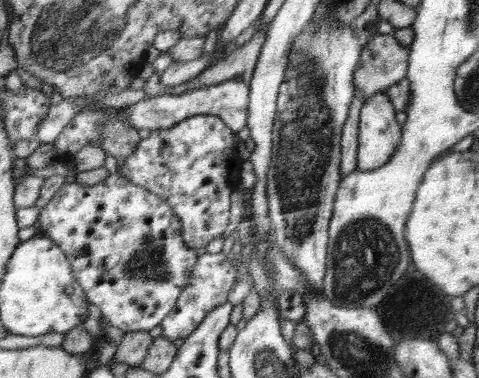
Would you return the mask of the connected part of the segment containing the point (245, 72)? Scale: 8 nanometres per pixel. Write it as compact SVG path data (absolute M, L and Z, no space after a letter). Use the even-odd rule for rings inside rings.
M271 22L265 23L265 27L261 31L259 30L260 25L257 25L257 31L243 46L239 48L233 47L222 59L219 58L195 78L174 86L170 89L171 93L173 95L185 94L195 89L205 88L233 79L238 75L245 78L245 82L249 82L270 24Z

